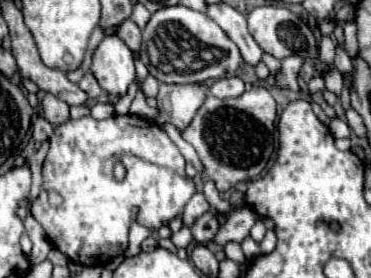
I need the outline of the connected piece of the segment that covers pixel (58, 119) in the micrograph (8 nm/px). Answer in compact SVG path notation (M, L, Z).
M46 93L46 97L42 99L42 109L44 109L44 117L52 125L62 125L68 121L68 103L50 93Z

